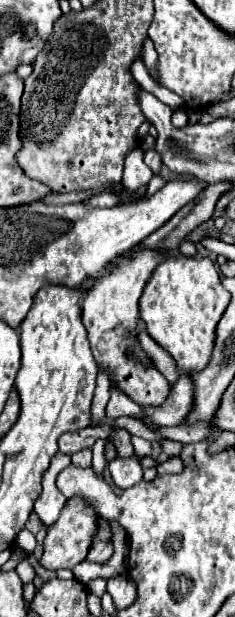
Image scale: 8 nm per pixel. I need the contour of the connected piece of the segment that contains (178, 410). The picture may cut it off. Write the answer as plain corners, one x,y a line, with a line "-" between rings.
180,375
178,381
170,389
170,397
166,397
160,409
144,409
144,415
152,419
156,425
184,425
190,415
190,407
194,405
194,387
188,375

